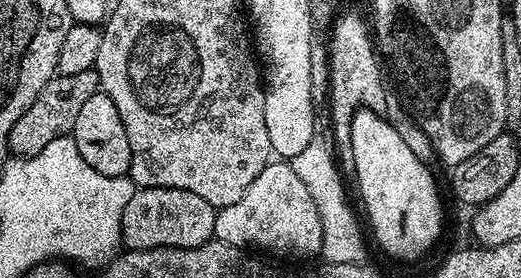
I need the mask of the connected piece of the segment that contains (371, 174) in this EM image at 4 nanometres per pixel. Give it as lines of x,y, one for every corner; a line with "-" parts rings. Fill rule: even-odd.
368,110
356,111
352,119
353,155
356,170
354,183
359,183
359,196
371,223
375,240
391,256
399,260
415,260
423,256
439,240
443,232
443,204
439,201
439,188
435,176
427,169
427,164
407,145
407,140
380,113

